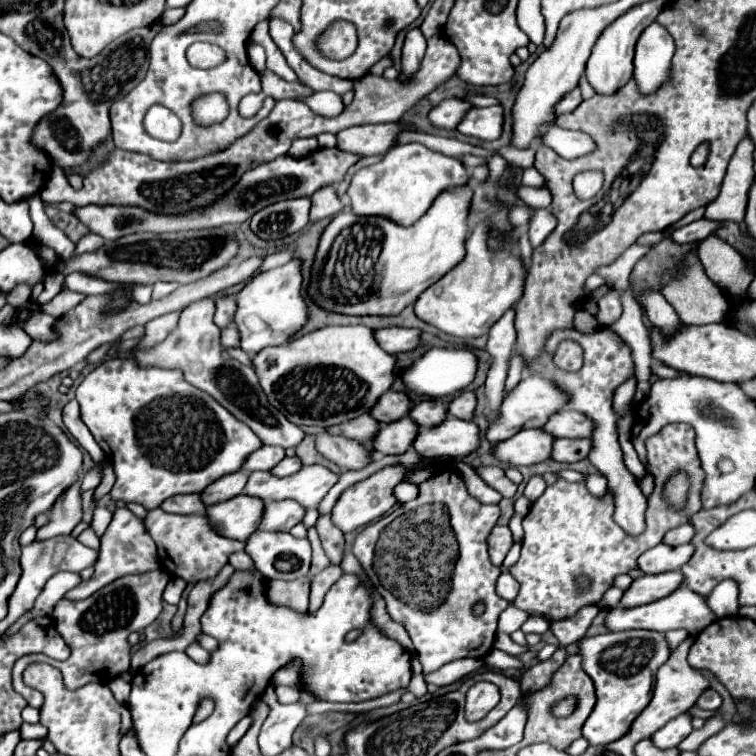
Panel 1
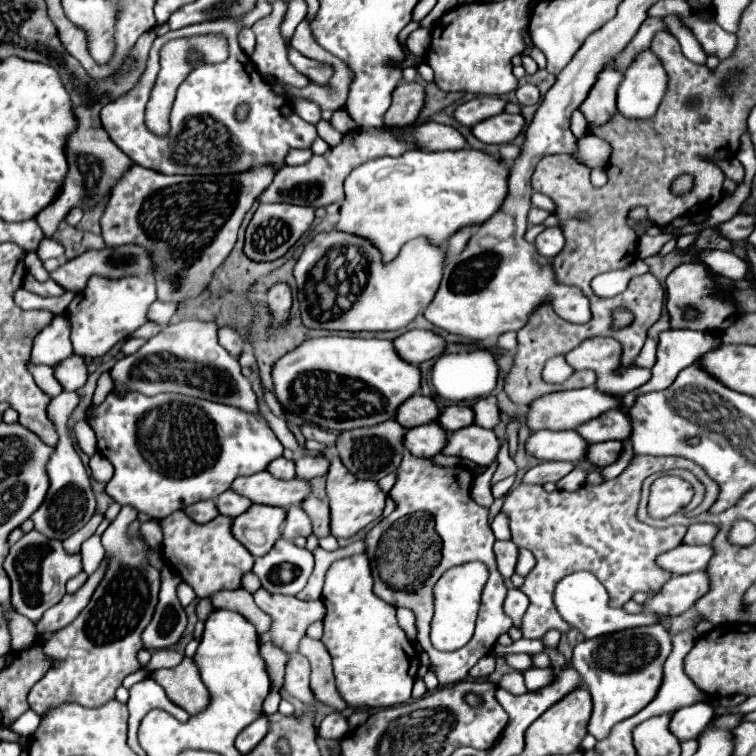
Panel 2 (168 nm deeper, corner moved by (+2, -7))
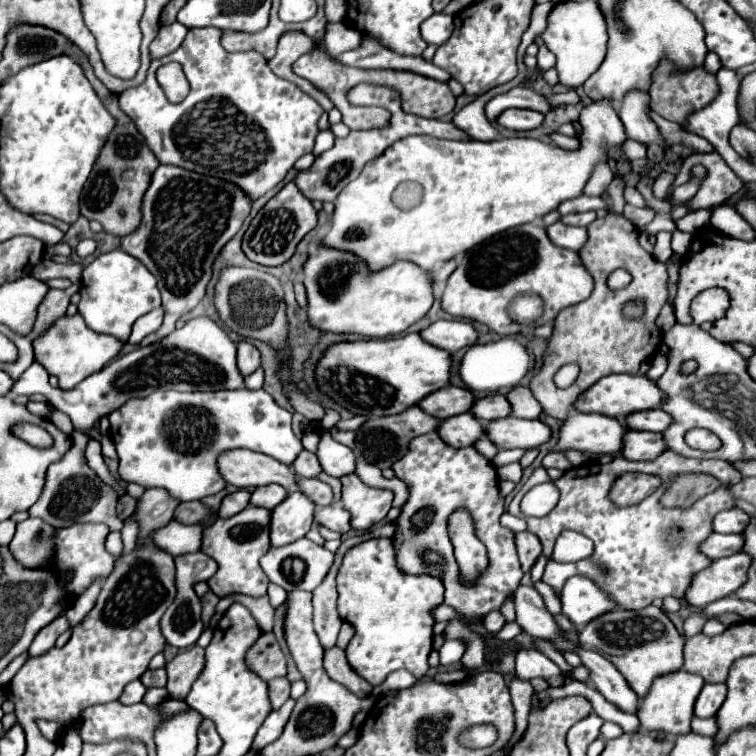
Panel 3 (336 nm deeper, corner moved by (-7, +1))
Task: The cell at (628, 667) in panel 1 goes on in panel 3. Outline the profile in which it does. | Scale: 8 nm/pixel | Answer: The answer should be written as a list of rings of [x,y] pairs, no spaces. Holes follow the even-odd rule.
[[[646,606],[644,610],[614,610],[592,620],[580,632],[582,648],[606,652],[606,658],[618,668],[624,680],[638,692],[640,700],[650,692],[650,684],[658,676],[666,676],[682,668],[682,648],[684,638],[678,634],[664,610],[656,606]]]

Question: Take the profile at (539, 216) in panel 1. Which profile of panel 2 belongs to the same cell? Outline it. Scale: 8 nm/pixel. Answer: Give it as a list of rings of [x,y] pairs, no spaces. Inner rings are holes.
[[[547,228],[535,240],[537,252],[541,252],[541,256],[551,258],[551,260],[563,250],[563,246],[565,246],[565,240],[563,240],[563,230],[561,228]]]

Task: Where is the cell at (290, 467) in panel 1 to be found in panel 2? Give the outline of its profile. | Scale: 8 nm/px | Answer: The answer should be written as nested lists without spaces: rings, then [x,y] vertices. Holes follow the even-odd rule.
[[[303,456],[295,460],[297,476],[303,480],[313,480],[317,476],[325,476],[329,472],[329,460],[325,456]]]

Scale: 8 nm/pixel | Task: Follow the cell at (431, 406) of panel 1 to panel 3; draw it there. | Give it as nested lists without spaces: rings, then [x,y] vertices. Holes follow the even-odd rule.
[[[488,394],[484,398],[474,400],[470,414],[476,416],[482,424],[498,418],[506,418],[510,414],[510,404],[504,394]]]

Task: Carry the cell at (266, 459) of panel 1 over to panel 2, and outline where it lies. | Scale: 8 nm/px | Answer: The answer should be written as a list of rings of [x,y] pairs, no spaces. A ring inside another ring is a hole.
[[[277,458],[277,460],[273,460],[273,464],[269,464],[267,470],[281,480],[293,480],[295,478],[295,462],[293,460]]]

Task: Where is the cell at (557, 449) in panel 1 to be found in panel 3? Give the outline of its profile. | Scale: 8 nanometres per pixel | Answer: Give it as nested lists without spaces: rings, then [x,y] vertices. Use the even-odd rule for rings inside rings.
[[[630,430],[630,432],[626,432],[626,440],[624,440],[620,454],[628,460],[652,460],[664,450],[666,450],[666,446],[662,442],[662,434],[658,436],[654,432]]]

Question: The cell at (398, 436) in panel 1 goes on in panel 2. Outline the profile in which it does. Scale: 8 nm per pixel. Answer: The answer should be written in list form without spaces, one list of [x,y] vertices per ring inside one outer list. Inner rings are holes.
[[[429,422],[413,430],[407,430],[405,448],[415,456],[433,458],[441,454],[441,450],[447,446],[447,438],[449,438],[449,432],[441,428],[439,422]]]

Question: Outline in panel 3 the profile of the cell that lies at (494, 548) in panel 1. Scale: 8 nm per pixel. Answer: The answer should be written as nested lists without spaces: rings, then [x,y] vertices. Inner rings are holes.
[[[518,532],[514,538],[516,538],[516,552],[518,552],[518,558],[520,558],[522,572],[530,572],[530,566],[542,554],[540,540],[530,532]]]

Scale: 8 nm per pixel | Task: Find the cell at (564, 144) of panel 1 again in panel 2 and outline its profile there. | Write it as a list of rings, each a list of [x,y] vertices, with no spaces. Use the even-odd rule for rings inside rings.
[[[587,134],[585,138],[577,140],[579,144],[579,152],[577,156],[585,160],[587,166],[597,168],[597,166],[607,166],[609,156],[611,156],[611,144],[607,144],[605,140],[601,140],[599,136]]]

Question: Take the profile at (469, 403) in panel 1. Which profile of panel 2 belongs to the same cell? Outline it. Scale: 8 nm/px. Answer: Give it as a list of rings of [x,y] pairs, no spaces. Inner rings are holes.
[[[485,396],[479,402],[475,402],[473,410],[477,412],[477,424],[485,428],[495,428],[501,420],[501,408],[495,396]]]

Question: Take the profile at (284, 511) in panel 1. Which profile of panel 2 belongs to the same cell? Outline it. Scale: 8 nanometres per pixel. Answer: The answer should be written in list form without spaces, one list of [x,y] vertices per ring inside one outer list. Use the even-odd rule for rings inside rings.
[[[293,506],[287,512],[285,528],[283,528],[283,538],[285,540],[295,540],[297,536],[311,536],[313,534],[313,524],[311,518],[305,514],[301,506]]]

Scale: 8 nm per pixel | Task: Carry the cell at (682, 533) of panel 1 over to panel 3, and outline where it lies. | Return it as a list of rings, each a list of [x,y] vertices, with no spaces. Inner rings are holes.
[[[730,508],[726,512],[718,512],[718,516],[714,516],[714,532],[720,532],[720,534],[738,534],[746,528],[748,524],[748,514],[738,510],[738,508]]]

